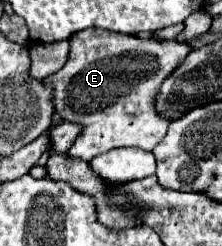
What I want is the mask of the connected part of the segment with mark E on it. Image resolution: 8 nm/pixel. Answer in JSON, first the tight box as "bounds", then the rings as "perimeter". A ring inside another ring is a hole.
{"bounds":[42,28,192,162],"perimeter":[[[86,28],[70,36],[70,54],[64,68],[42,80],[44,86],[52,88],[52,104],[58,118],[82,126],[82,132],[66,154],[70,158],[90,162],[94,156],[122,146],[138,146],[142,150],[152,150],[164,138],[170,124],[170,120],[162,118],[162,114],[156,110],[154,100],[158,98],[158,88],[162,86],[162,80],[166,80],[166,76],[170,76],[170,72],[178,68],[178,64],[188,56],[188,52],[192,52],[192,46],[188,42],[154,38],[146,40],[126,34],[114,34],[102,28]]]}

